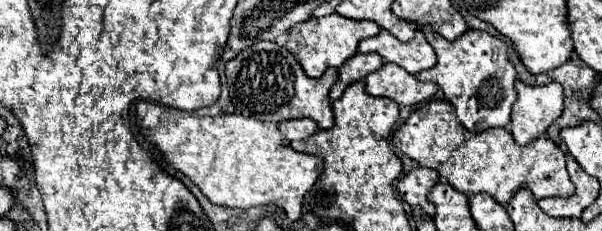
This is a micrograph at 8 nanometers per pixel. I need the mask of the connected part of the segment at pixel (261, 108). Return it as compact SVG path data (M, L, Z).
M258 40L226 64L226 78L230 100L236 106L236 112L242 116L254 116L272 122L312 118L324 130L334 126L334 114L330 106L332 102L328 94L338 80L336 68L328 68L320 78L310 78L286 48L278 46L276 42Z

